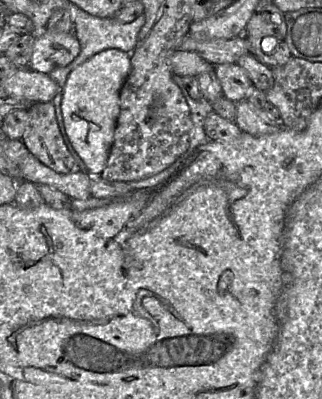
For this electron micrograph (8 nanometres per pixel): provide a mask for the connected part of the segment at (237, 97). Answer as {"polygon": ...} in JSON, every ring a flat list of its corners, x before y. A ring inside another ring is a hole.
{"polygon":[[237,63,215,65,216,76,222,88,222,95,237,103,251,94,252,82]]}

